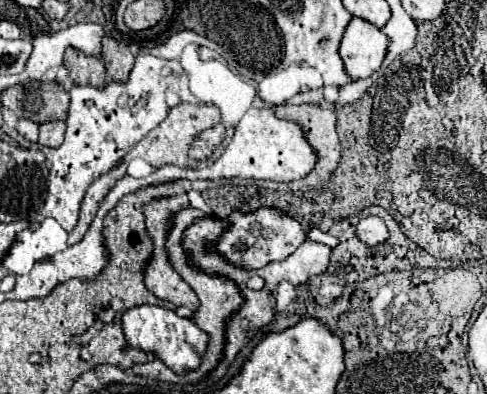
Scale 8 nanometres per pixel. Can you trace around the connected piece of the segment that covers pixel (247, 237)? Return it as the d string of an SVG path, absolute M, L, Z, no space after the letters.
M261 207L253 213L243 213L235 209L229 215L229 223L221 237L209 245L209 251L225 255L229 263L237 263L237 267L241 269L261 269L267 263L281 261L293 255L293 251L297 251L297 247L305 239L309 239L307 231L303 231L303 227L291 215L285 215L285 211L277 211L275 207Z

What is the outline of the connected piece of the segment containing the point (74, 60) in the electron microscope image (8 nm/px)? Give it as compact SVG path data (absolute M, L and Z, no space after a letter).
M67 47L65 67L71 71L75 85L93 85L101 89L107 83L107 71L101 57L85 55L83 51L77 51L75 47Z

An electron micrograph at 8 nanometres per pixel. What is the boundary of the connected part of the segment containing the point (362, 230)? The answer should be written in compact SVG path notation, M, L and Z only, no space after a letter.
M367 215L367 217L359 219L359 223L355 227L355 235L367 247L377 247L377 245L381 245L389 239L389 231L387 231L383 219L373 217L373 215Z

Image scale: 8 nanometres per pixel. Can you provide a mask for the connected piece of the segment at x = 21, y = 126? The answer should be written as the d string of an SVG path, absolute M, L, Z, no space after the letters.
M19 119L17 121L17 131L31 143L37 143L37 135L39 135L39 125L29 121L29 119Z

